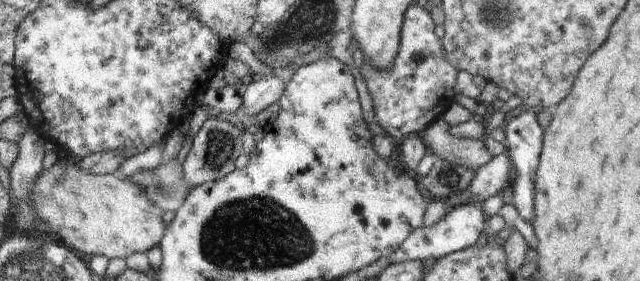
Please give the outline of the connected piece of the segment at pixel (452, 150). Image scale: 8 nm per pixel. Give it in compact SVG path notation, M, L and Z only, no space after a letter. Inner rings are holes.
M439 117L422 133L429 153L436 155L436 159L456 162L475 173L493 158L482 140L455 138L449 127L443 117Z

